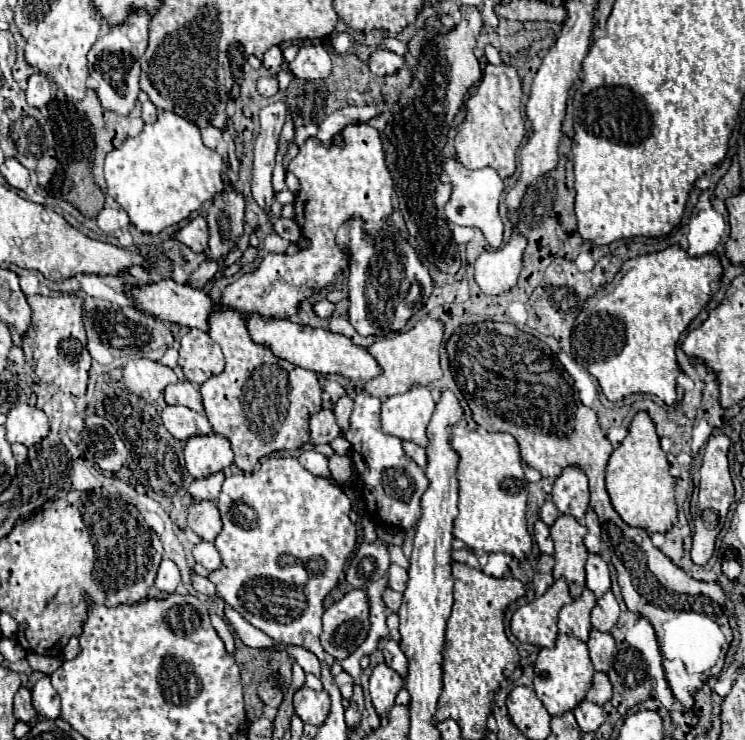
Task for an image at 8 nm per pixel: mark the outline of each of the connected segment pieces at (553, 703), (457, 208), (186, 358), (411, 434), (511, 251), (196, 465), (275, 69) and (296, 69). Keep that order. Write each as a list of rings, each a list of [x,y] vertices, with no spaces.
[[[559,634],[555,648],[543,648],[535,660],[533,686],[535,686],[539,700],[547,708],[547,712],[551,716],[559,716],[567,710],[573,710],[585,698],[587,690],[591,688],[593,672],[595,672],[595,668],[589,660],[587,644],[583,640],[577,640],[575,636]]]
[[[449,156],[441,164],[441,182],[451,184],[453,192],[449,202],[445,204],[445,218],[459,226],[479,228],[491,248],[499,248],[503,240],[503,222],[499,216],[499,196],[505,190],[503,180],[493,168],[469,170],[465,168],[457,156]]]
[[[191,328],[181,338],[179,366],[189,382],[203,384],[211,376],[223,372],[225,360],[219,344],[215,344],[207,332]]]
[[[411,386],[405,394],[383,400],[381,426],[383,432],[409,440],[419,446],[427,446],[425,428],[433,416],[435,402],[427,386]]]
[[[513,234],[511,242],[501,250],[483,252],[475,262],[475,280],[485,294],[499,294],[517,284],[521,272],[521,256],[527,240]]]
[[[217,434],[195,436],[185,444],[185,462],[189,474],[199,480],[227,470],[233,464],[233,452],[229,442]]]
[[[271,46],[265,56],[263,56],[262,66],[266,68],[272,75],[277,75],[281,69],[281,62],[283,62],[283,54],[279,46]]]
[[[309,44],[299,50],[293,62],[289,62],[289,70],[297,80],[309,82],[331,76],[331,56],[323,44]]]

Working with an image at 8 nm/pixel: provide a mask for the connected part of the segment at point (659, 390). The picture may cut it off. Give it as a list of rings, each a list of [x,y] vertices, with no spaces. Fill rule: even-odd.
[[[679,246],[643,254],[623,262],[613,282],[587,298],[573,326],[573,354],[595,376],[609,402],[631,394],[655,394],[673,404],[679,364],[675,346],[681,332],[711,298],[711,282],[721,276],[719,258],[713,254],[687,256]]]

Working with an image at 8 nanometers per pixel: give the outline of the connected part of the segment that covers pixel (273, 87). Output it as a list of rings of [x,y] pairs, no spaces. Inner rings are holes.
[[[263,76],[263,78],[259,78],[259,82],[257,82],[257,90],[259,90],[259,94],[265,96],[265,98],[275,96],[275,94],[279,92],[277,78],[273,78],[273,76]]]

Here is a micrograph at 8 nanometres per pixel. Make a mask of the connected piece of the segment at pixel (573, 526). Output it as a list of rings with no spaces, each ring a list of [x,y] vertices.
[[[561,514],[551,526],[551,538],[555,542],[555,566],[553,576],[565,578],[573,598],[579,598],[585,588],[585,560],[587,548],[583,544],[587,528],[581,526],[573,516]]]

